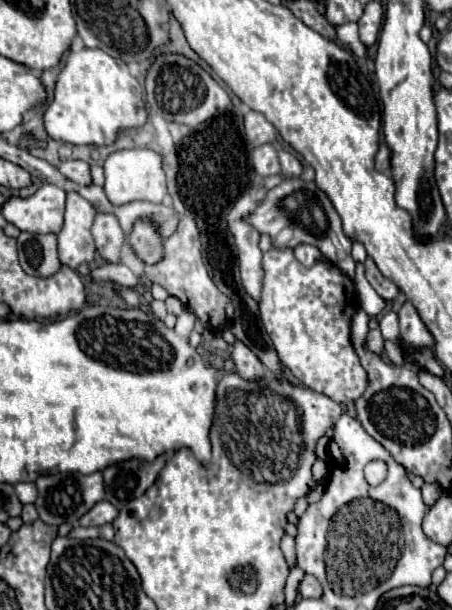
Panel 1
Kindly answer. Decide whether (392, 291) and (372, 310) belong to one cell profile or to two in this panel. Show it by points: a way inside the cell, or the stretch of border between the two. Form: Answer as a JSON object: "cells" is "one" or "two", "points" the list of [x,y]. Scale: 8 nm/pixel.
{"cells":"two","points":[[363,264],[368,282],[389,303]]}

